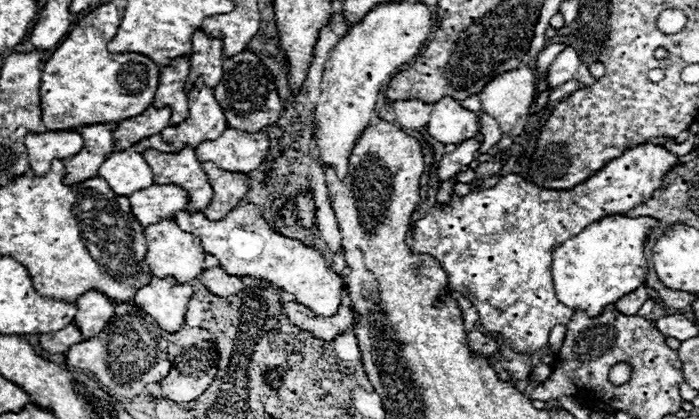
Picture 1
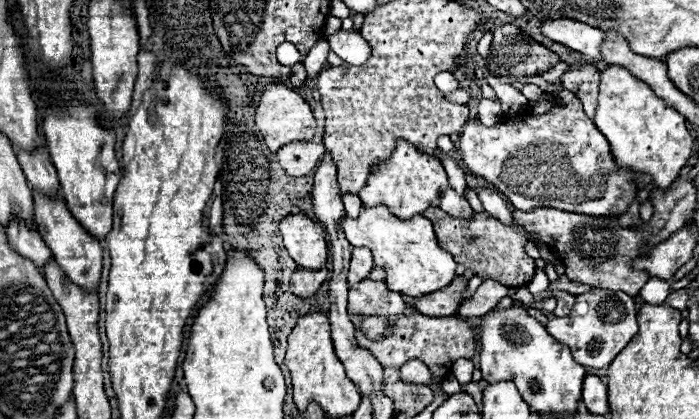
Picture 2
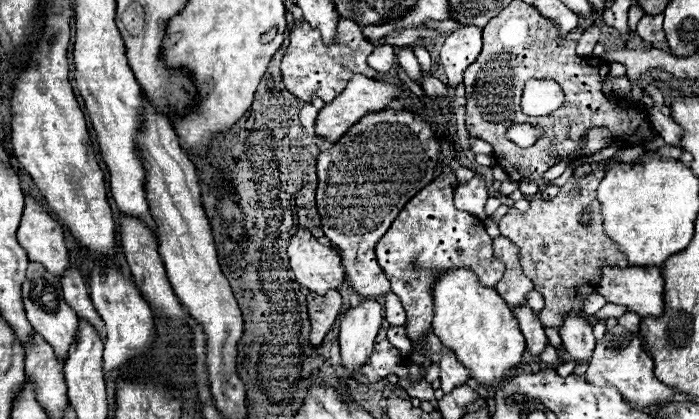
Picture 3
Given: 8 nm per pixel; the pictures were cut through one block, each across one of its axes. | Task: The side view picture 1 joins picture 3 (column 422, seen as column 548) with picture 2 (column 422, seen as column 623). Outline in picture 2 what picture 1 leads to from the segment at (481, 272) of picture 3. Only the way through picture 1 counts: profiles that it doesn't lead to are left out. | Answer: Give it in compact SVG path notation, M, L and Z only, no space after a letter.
M398 140L390 160L384 160L382 164L378 164L378 168L372 168L370 180L358 196L364 208L374 208L378 204L388 206L390 212L398 218L412 218L416 214L422 214L430 206L438 206L450 216L464 220L470 220L474 214L468 200L464 200L450 188L442 162L436 156L422 156L422 152L418 152L418 148L414 148L412 144L406 144L406 140Z

